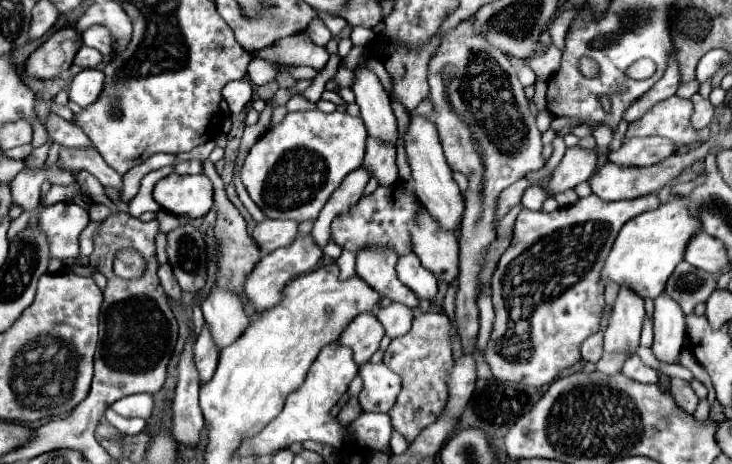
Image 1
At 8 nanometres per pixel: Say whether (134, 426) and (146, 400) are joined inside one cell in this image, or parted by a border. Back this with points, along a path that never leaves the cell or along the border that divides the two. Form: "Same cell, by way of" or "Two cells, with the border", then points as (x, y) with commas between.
Two cells, with the border (111, 408), (122, 417), (140, 418), (147, 420)

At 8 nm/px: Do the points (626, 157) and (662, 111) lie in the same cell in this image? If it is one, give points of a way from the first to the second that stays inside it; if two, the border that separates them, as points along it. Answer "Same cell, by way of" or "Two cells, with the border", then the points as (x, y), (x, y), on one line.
Two cells, with the border (623, 142), (629, 141), (630, 139), (636, 137), (660, 136), (669, 139), (675, 145)

